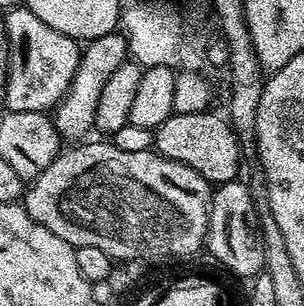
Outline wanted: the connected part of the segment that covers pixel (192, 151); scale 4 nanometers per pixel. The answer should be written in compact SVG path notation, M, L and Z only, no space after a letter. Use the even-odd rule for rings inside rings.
M213 111L203 113L173 112L154 130L154 149L164 157L174 159L186 167L194 167L209 183L223 183L237 180L240 169L240 138L223 116Z

